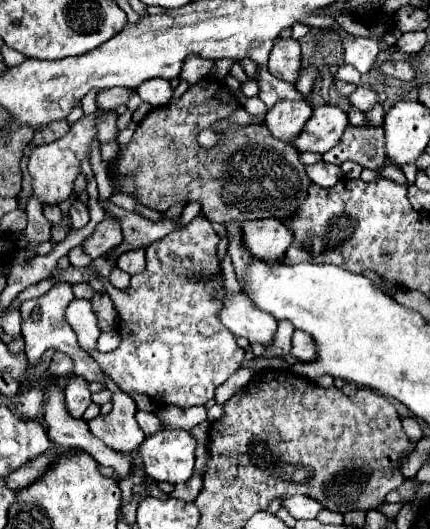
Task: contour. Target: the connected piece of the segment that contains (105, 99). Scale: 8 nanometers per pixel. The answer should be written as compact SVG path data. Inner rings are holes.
M111 88L111 90L99 92L99 96L97 96L97 106L103 108L103 110L115 110L117 106L127 104L127 100L129 100L129 96L131 96L133 92L135 92L135 90L131 90L131 88Z

